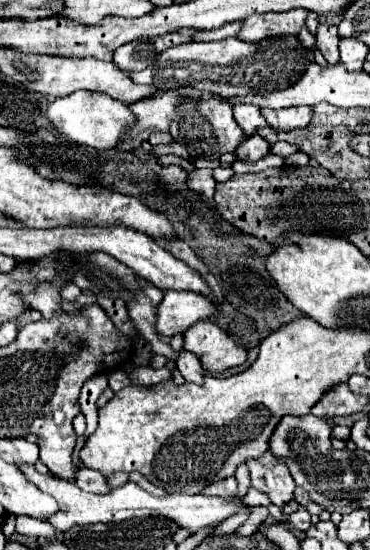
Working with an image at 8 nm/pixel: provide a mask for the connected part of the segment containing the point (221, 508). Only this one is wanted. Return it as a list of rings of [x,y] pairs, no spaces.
[[[20,466],[24,476],[36,484],[42,492],[50,494],[56,498],[60,510],[56,516],[50,518],[50,524],[60,530],[68,532],[72,526],[90,526],[90,524],[120,524],[130,518],[146,518],[146,516],[164,516],[172,522],[176,522],[180,528],[186,528],[190,534],[196,534],[200,530],[212,528],[218,522],[224,522],[226,518],[240,514],[244,510],[252,510],[252,506],[244,504],[242,496],[236,498],[216,498],[216,496],[206,496],[206,494],[164,494],[164,496],[152,496],[146,490],[142,490],[136,482],[126,482],[118,488],[110,488],[106,494],[90,494],[80,490],[74,482],[52,478],[52,476],[42,476],[36,472],[34,466]]]

